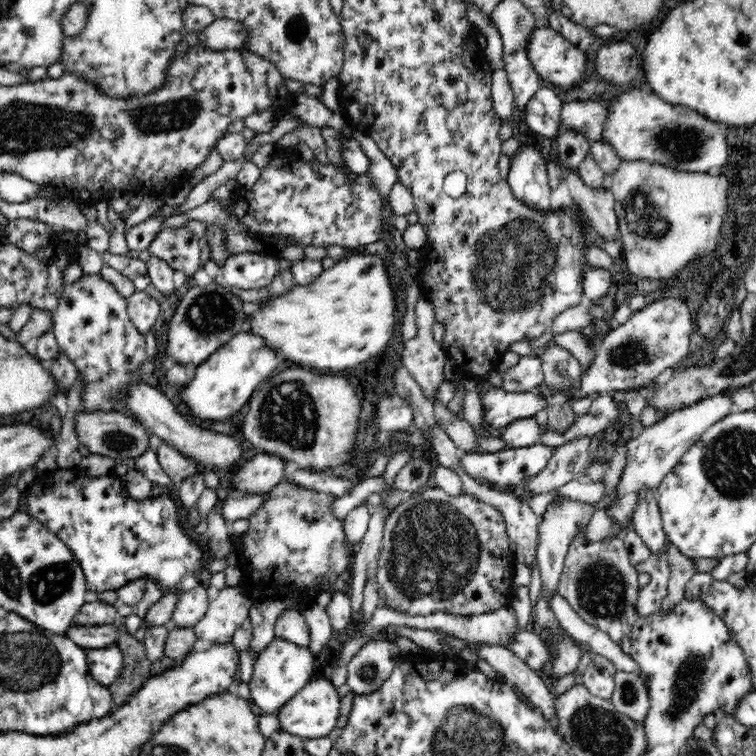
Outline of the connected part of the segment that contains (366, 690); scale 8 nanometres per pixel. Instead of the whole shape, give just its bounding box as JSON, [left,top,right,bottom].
[346,641,398,695]

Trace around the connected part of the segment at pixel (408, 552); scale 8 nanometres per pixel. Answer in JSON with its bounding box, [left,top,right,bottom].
[376,487,514,616]

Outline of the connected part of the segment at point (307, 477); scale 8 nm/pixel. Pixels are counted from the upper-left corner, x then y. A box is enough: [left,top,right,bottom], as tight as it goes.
[283,461,352,496]

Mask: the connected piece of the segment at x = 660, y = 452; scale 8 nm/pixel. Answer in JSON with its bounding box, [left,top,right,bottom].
[606,391,735,540]

